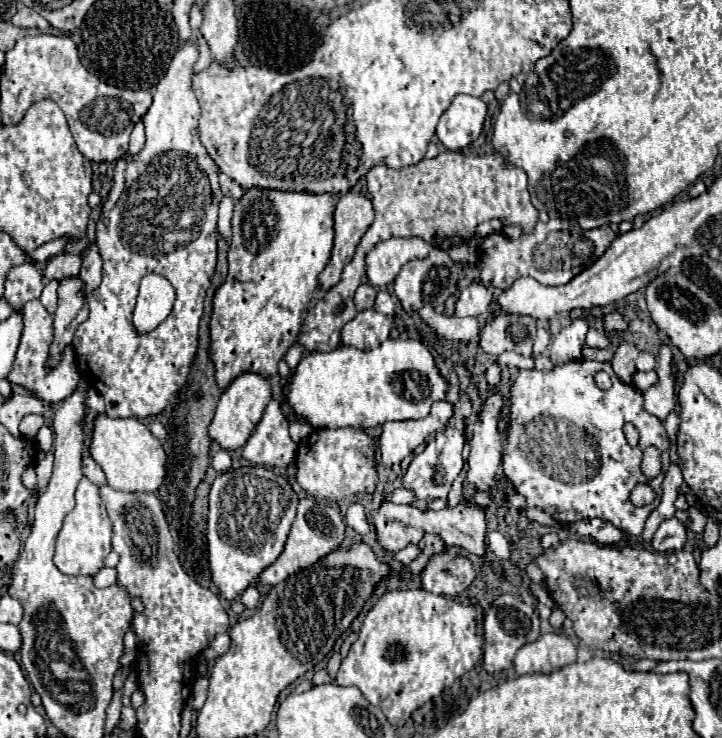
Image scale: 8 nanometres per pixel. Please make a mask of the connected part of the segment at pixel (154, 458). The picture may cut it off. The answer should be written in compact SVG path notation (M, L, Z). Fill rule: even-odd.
M98 415L92 419L92 459L106 473L108 485L124 491L158 491L164 481L164 461L166 453L162 443L148 431L138 419L112 419L108 415Z

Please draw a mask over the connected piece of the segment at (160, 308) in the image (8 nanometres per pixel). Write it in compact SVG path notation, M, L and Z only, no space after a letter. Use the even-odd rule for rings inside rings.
M146 275L142 279L138 303L134 309L134 327L138 329L138 333L156 329L170 315L174 299L174 289L166 277Z

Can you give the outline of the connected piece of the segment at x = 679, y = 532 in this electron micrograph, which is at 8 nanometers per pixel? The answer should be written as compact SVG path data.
M676 517L664 521L652 539L652 547L660 553L678 551L684 547L684 543L686 543L686 527Z

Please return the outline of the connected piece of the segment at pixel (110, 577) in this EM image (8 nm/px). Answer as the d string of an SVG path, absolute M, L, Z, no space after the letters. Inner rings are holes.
M100 569L96 575L94 575L94 585L96 587L110 587L116 583L116 571L114 569Z

